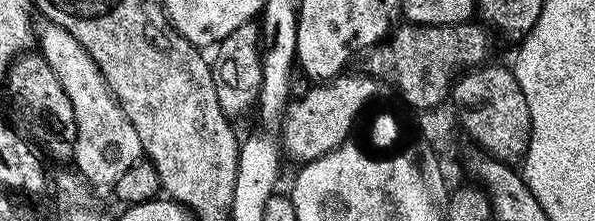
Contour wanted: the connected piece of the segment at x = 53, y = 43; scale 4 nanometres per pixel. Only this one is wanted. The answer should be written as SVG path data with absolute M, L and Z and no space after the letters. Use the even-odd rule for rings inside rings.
M48 21L42 24L39 27L39 53L47 65L55 69L55 77L59 77L63 90L71 100L71 109L75 109L77 140L72 162L86 183L94 188L108 188L142 158L139 137L131 121L127 121L127 113L123 113L116 97L110 93L103 73L95 65L91 53L87 53L87 49L83 49L83 45L79 45L79 41L67 33L67 29Z

